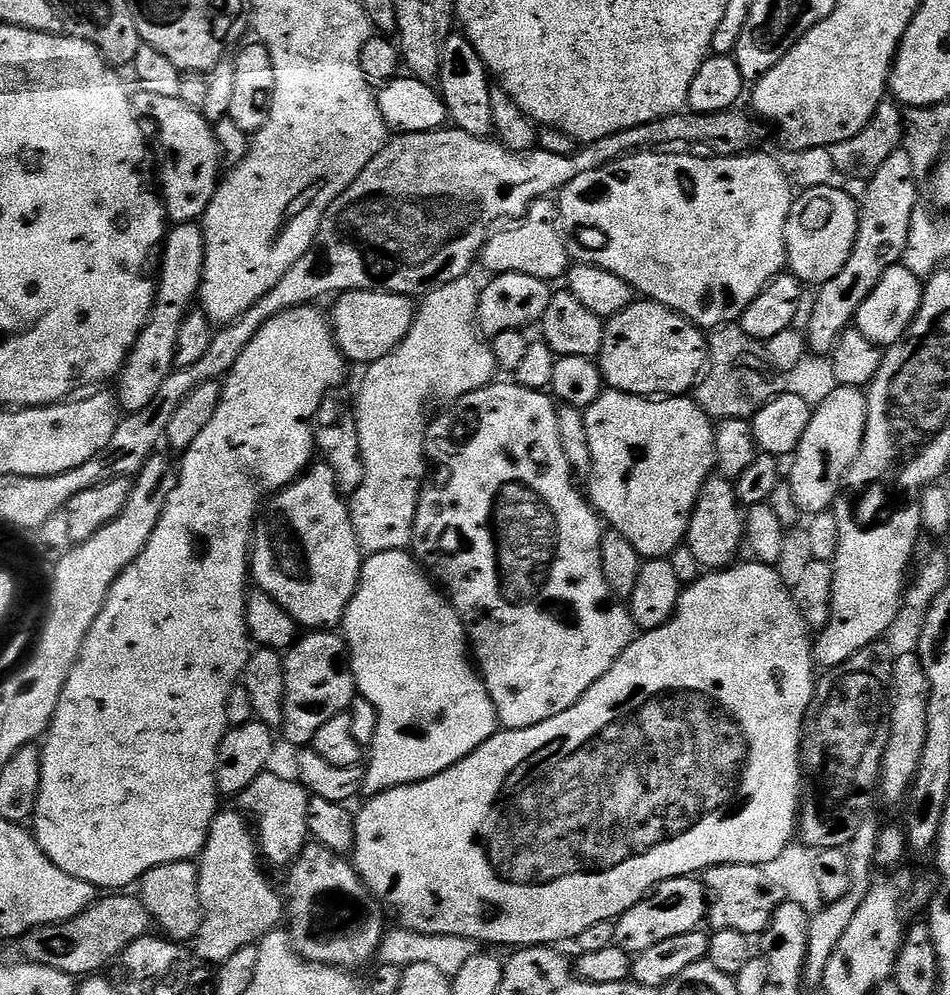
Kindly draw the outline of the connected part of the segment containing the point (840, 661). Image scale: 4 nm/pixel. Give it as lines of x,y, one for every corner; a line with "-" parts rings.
914,510
888,516
874,534
838,536
838,554
832,564
834,590
830,622
827,628
819,629
818,639
812,645
812,658
821,669
840,668
854,654
887,637
905,603
908,563
916,552
919,536
922,536
920,512

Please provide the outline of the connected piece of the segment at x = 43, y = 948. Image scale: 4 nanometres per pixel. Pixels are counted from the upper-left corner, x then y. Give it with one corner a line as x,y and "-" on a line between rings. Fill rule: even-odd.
132,894
105,895
108,896
105,900
104,897
99,899
78,918
67,920
65,924
53,924
47,928
35,928
33,932
27,932
19,941
20,948
24,951
23,959
29,964
41,964
73,978
91,978
103,973
107,964
115,965
135,940
141,940
150,932
150,917
144,909
143,900
135,895
128,895

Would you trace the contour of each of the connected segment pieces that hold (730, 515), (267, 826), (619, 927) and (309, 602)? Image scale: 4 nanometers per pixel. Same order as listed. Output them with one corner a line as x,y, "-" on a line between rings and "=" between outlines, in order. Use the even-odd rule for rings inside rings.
719,474
709,476
700,491
700,497
692,511
691,522
688,524
686,546
694,550
694,558
698,558
701,569
723,570
735,563
740,547
745,547
744,518
740,500
736,496
733,481
724,479
=
269,770
254,780
245,793
245,801
256,818
258,846
263,857
276,866
289,867
295,863
309,843
309,835
305,833
309,822
309,802
311,795
306,787
295,779
288,780
=
699,879
667,880
615,921
615,947
629,954
650,950
650,946
658,946
658,942
697,931
705,923
707,914
708,898
=
316,462
295,483
267,501
250,549
250,576
255,587
270,594
270,598
274,598
274,602
278,602
278,606
286,610
301,629
332,630
343,621
348,604
354,598
364,562
352,525
352,513
336,484
334,470
330,470
328,464

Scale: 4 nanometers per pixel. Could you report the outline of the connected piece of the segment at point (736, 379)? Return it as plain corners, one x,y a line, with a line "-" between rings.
721,326
707,337
708,363
702,379
694,389
694,399
713,421
751,421
762,406
777,395
777,377
770,367
768,349
763,343
745,334
739,326

